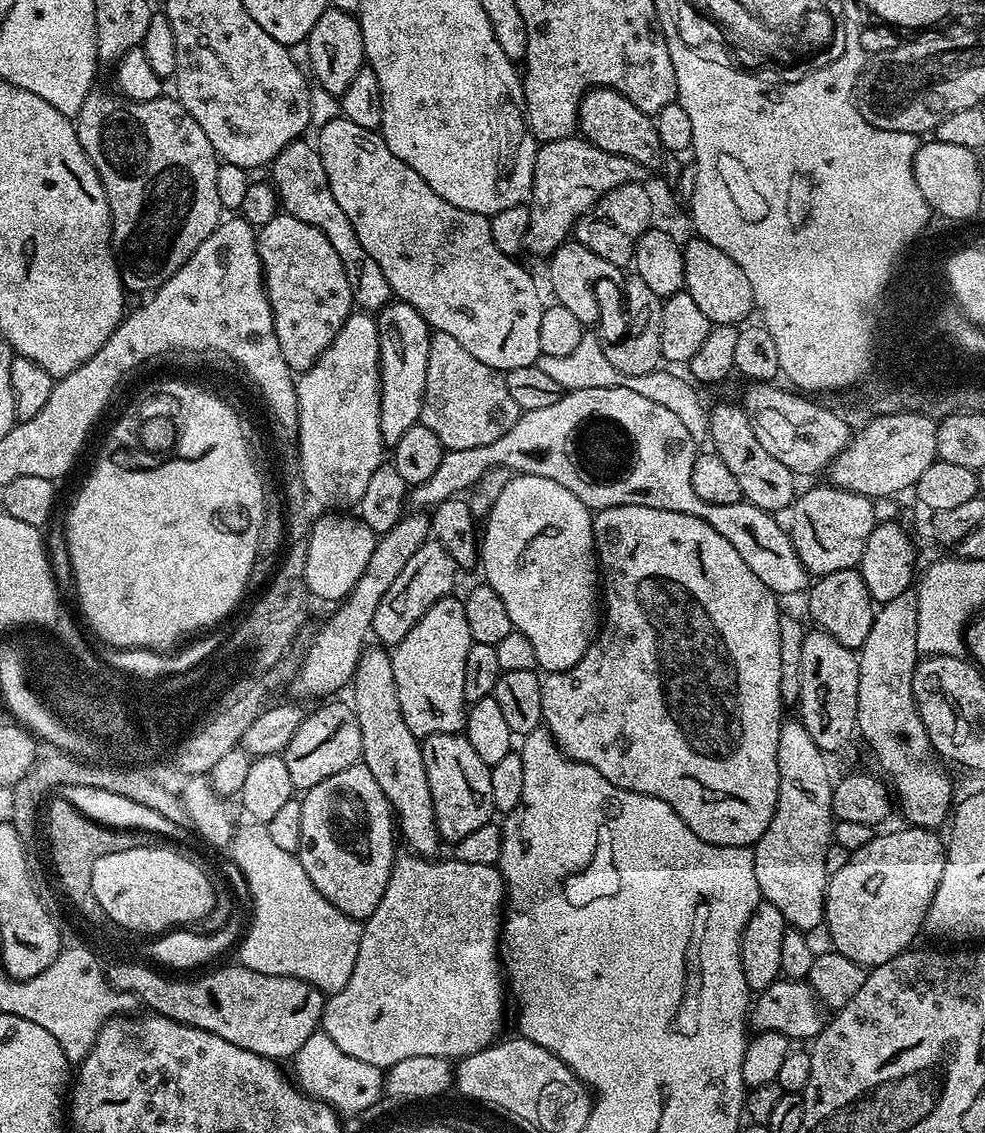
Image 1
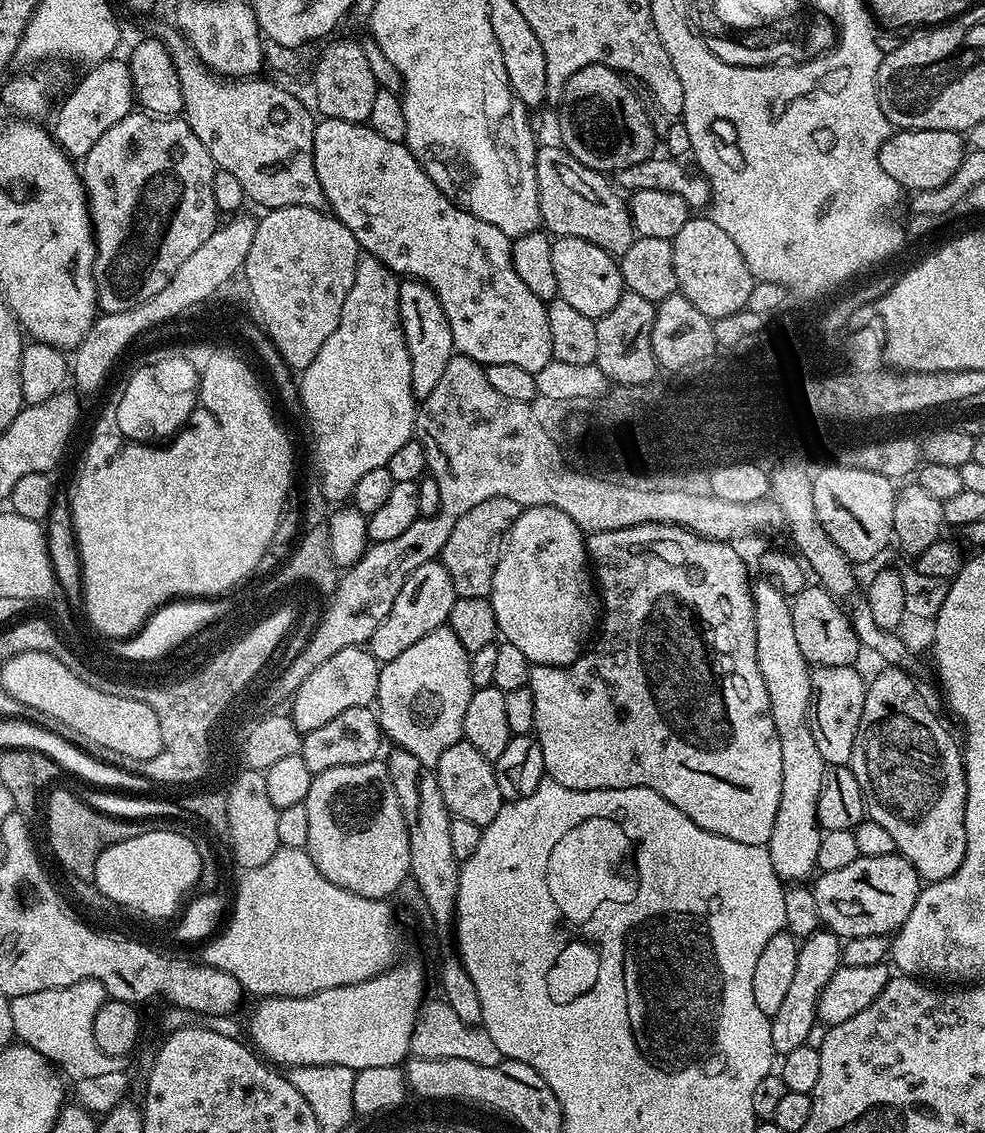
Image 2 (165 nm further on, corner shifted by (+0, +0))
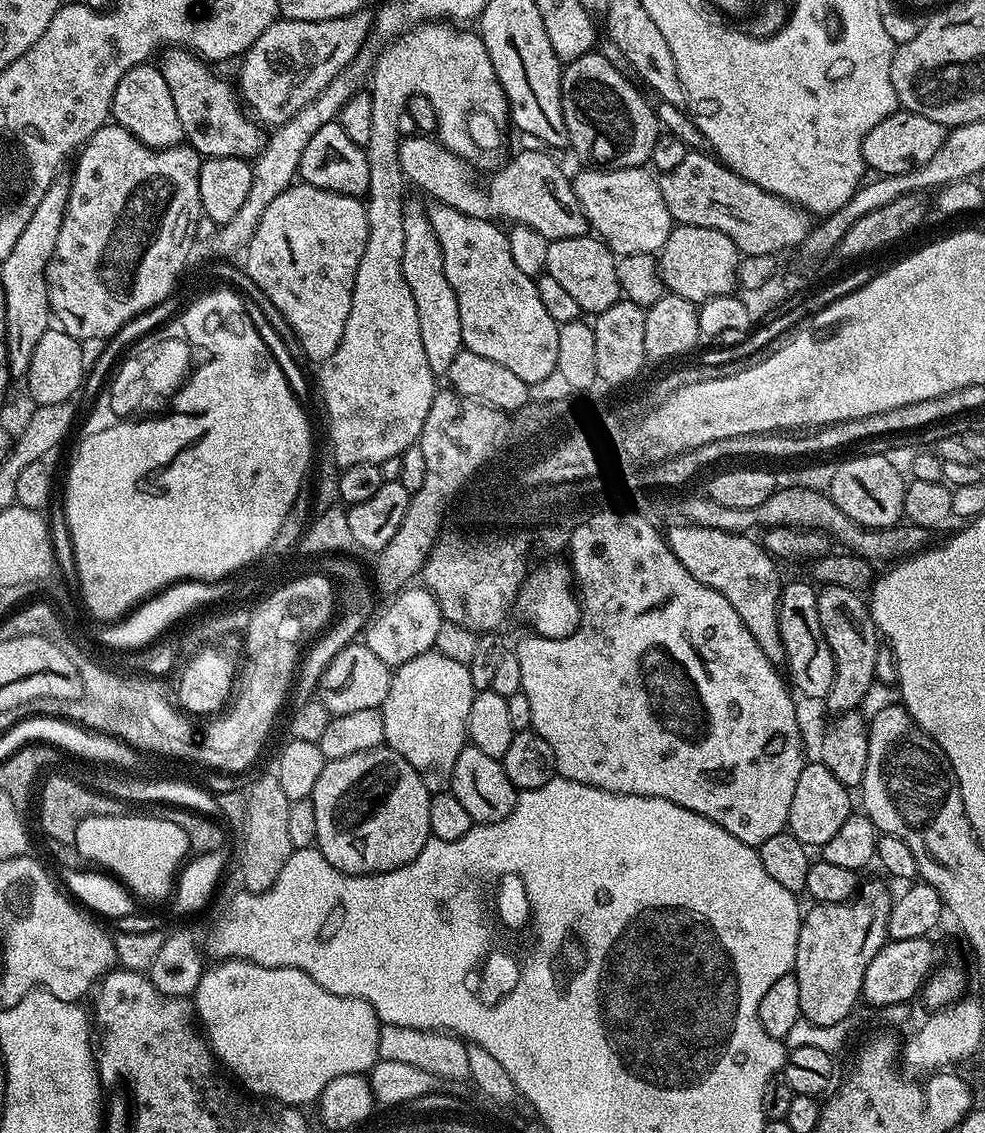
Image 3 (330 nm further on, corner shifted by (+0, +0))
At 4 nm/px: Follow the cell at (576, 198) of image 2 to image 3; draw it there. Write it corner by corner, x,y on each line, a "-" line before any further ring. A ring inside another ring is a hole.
428,134
405,136
400,142
400,165
404,171
405,181
416,188
421,188
428,196
433,196
433,201
450,206
462,214
470,214
474,218
482,218
493,222
505,222
509,225
521,224
530,226
530,230
538,230
548,240
558,238
578,238
589,235
588,219
572,190
572,180
562,169
556,168
556,164
547,156
549,153
535,152
528,148
520,152
516,157
509,159
491,173
492,176
485,184
476,181
477,169
469,164
458,154
454,154
439,139

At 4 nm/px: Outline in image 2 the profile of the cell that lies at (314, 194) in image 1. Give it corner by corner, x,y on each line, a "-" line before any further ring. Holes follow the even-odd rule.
179,30
171,31
166,34
163,33
162,39
165,46
170,50
170,58
174,58
174,70
178,70
178,83
182,85
182,102
184,103
182,118
190,126
190,130
194,130
194,135
198,137
198,142
202,142
202,146
206,146
206,150
210,154
213,162
216,163
217,169
226,174
234,174
234,178
238,178
238,183
242,186
245,197
251,203
253,200
254,203
261,204
261,209
271,210
274,208
285,208
286,206
306,206
307,208
327,209
328,200
324,196
322,182
318,182
318,172
314,170
314,130
316,129
317,121
315,119
312,120
312,116
314,117
313,109
309,105
308,109
294,93
287,92
282,85
275,84
272,80
217,76
216,73
210,71
198,58
196,51
188,44
188,39

